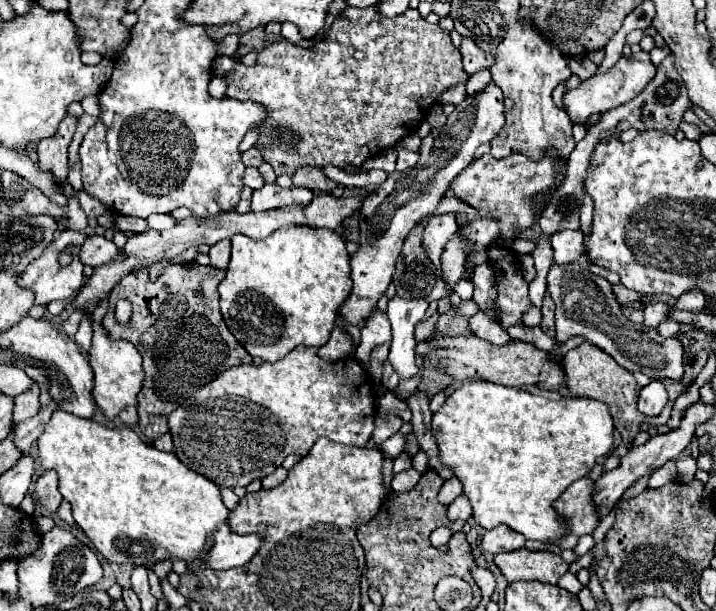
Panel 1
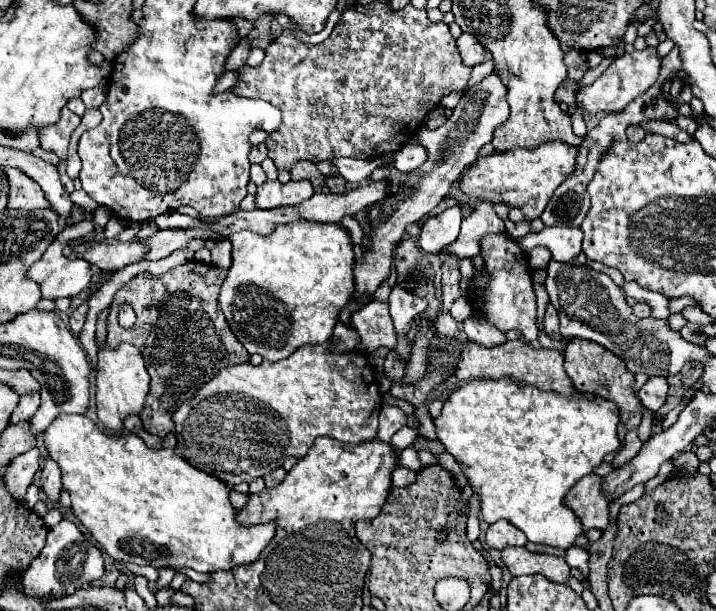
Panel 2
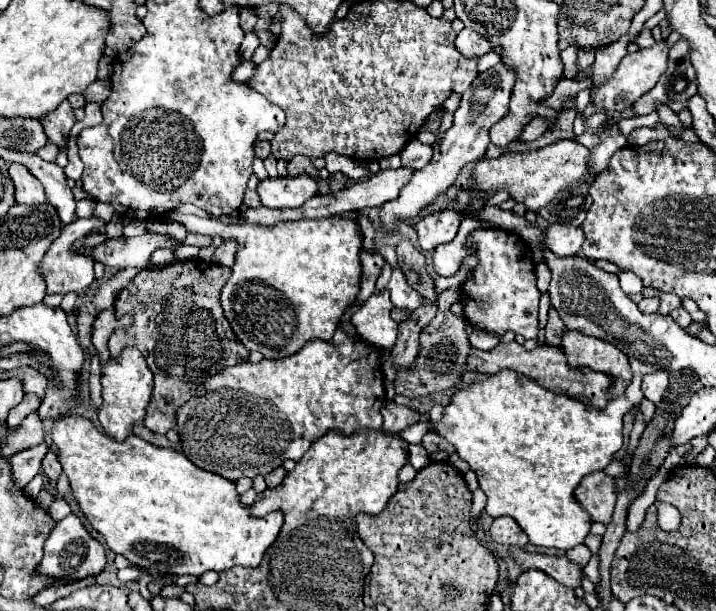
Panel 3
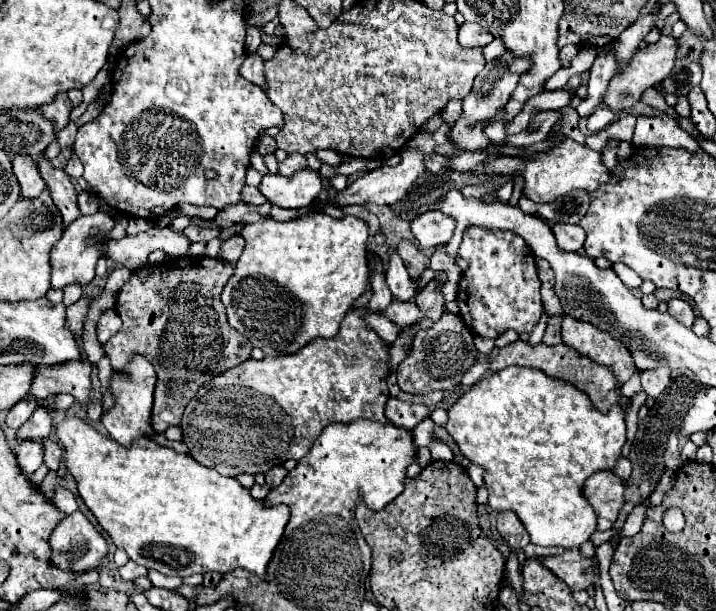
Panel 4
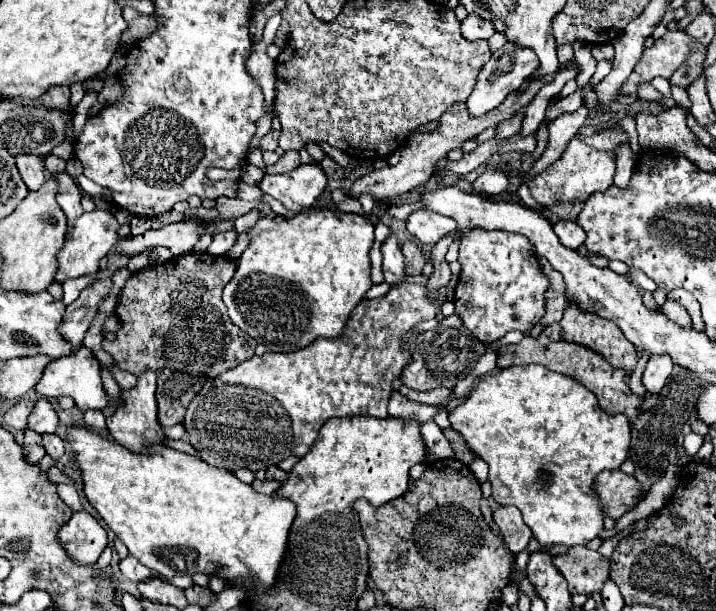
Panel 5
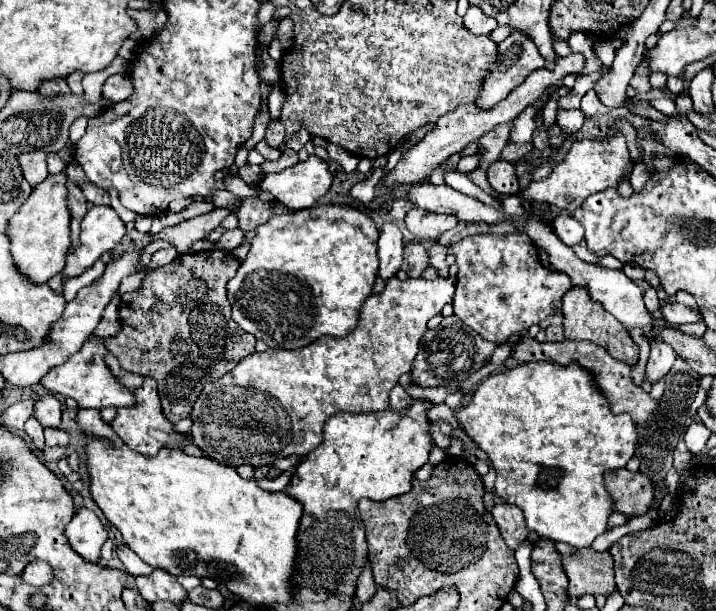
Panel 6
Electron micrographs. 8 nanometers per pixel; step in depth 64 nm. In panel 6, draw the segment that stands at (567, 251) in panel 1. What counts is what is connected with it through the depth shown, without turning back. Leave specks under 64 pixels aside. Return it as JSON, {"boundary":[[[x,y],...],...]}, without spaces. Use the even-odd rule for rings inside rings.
{"boundary":[[[558,216],[554,222],[554,232],[560,236],[560,240],[566,244],[566,246],[574,246],[574,244],[580,244],[584,240],[584,228],[580,222],[576,222],[572,216]]]}

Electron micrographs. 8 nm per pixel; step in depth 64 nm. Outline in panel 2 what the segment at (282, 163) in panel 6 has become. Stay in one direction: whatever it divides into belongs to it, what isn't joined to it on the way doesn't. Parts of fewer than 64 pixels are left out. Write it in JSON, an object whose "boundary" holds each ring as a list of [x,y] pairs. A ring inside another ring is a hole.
{"boundary":[[[300,160],[300,162],[292,168],[292,180],[310,180],[314,188],[326,184],[326,182],[324,182],[324,176],[320,174],[320,170],[318,170],[314,164],[306,162],[306,160]]]}

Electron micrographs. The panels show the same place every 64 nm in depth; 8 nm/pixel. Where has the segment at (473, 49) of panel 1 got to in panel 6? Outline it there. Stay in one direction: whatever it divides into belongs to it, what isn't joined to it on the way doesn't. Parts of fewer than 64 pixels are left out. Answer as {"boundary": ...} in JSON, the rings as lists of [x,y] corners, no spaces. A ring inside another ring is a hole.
{"boundary":[[[468,8],[466,16],[464,16],[464,26],[476,34],[476,36],[482,36],[482,34],[490,34],[498,24],[492,16],[486,16],[480,8]]]}

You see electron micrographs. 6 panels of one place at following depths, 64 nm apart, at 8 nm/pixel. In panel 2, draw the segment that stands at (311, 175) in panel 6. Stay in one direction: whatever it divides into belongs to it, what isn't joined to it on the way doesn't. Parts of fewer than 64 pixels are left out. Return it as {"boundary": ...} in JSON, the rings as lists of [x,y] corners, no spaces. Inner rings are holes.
{"boundary":[[[278,180],[264,182],[256,190],[256,208],[272,210],[280,206],[296,206],[312,198],[312,194],[314,194],[314,188],[308,180],[300,180],[300,182],[290,180],[288,184],[280,184]]]}

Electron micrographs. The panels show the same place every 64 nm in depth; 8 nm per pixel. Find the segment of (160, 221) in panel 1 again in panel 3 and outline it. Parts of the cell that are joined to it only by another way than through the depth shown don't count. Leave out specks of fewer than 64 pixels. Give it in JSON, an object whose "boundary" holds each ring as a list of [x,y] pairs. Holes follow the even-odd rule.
{"boundary":[[[166,212],[162,222],[178,222],[188,232],[194,234],[220,234],[224,240],[232,238],[238,242],[236,262],[232,266],[232,276],[222,288],[222,308],[228,318],[236,338],[254,352],[258,350],[264,358],[278,360],[296,354],[310,340],[330,340],[344,310],[354,302],[360,292],[360,230],[352,220],[344,218],[324,218],[324,220],[298,220],[298,222],[280,222],[272,228],[254,226],[254,224],[224,224],[216,218],[198,218],[180,212]]]}

